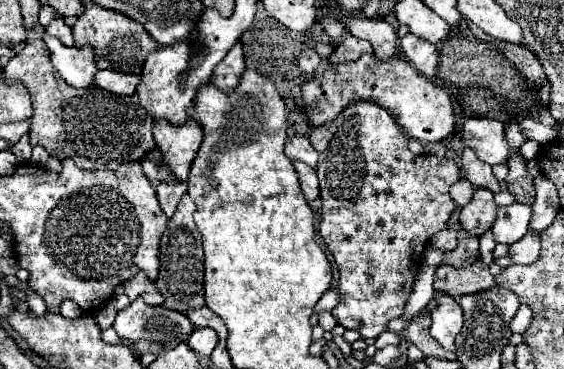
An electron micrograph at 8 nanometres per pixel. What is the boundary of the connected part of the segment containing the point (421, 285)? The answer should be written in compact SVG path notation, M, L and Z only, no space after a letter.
M425 265L425 267L419 271L417 281L415 281L415 287L413 287L413 293L411 293L409 301L407 301L407 307L405 307L403 315L401 315L403 321L409 321L409 319L415 317L419 311L423 311L423 309L427 307L429 299L435 295L435 291L433 291L433 273L435 273L435 269L437 269L437 267Z

